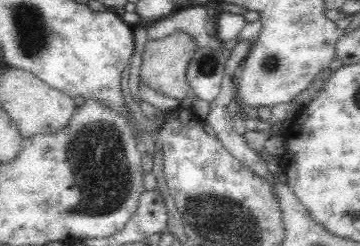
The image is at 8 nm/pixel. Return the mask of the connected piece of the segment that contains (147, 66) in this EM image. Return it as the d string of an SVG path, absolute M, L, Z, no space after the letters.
M175 32L159 40L147 40L138 76L140 90L149 87L165 97L180 100L186 98L190 89L185 76L186 68L196 48L191 37L183 32Z

